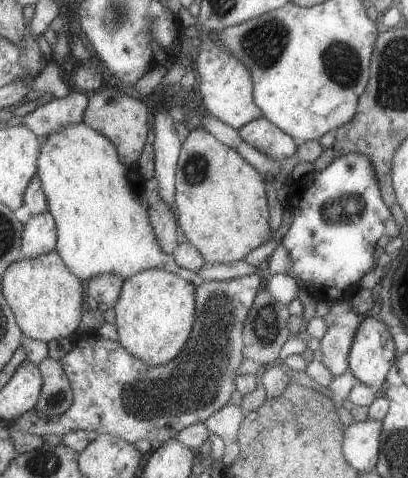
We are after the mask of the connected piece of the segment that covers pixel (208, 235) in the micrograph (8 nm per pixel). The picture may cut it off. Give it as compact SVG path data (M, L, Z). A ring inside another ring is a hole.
M194 127L181 143L175 166L173 213L181 238L185 238L202 255L204 263L231 263L244 259L253 248L272 240L269 210L263 176L233 148L216 140L202 127Z

